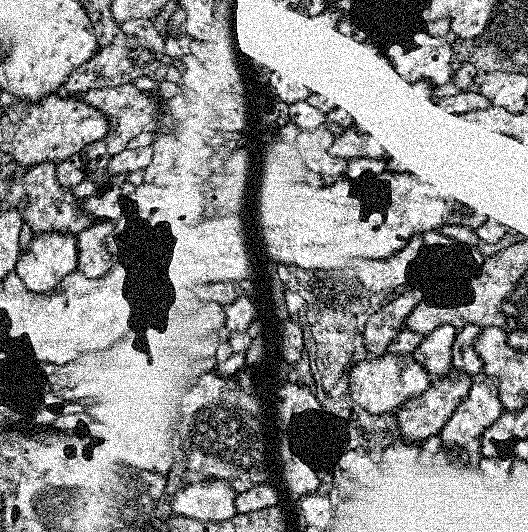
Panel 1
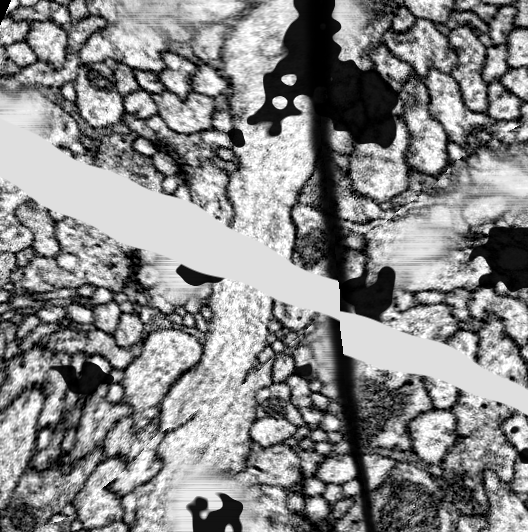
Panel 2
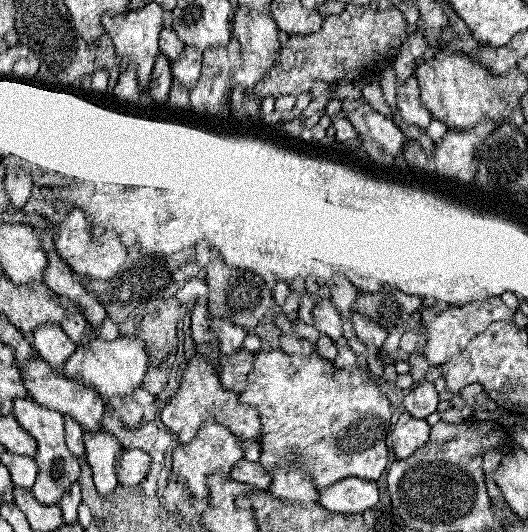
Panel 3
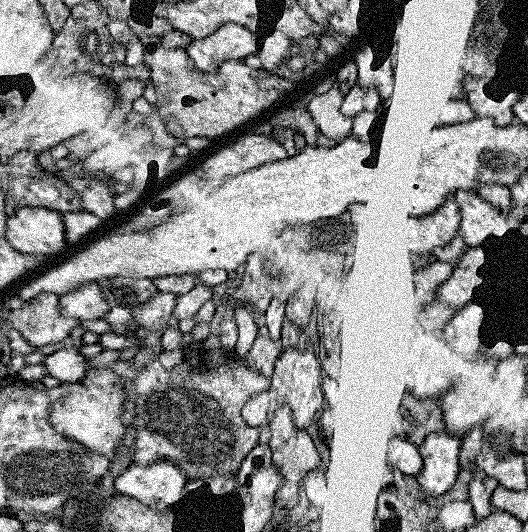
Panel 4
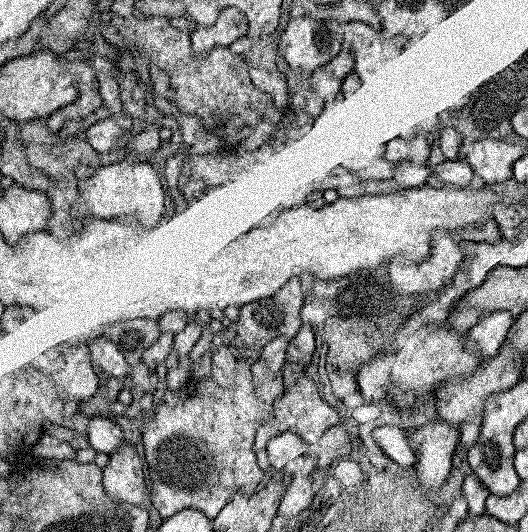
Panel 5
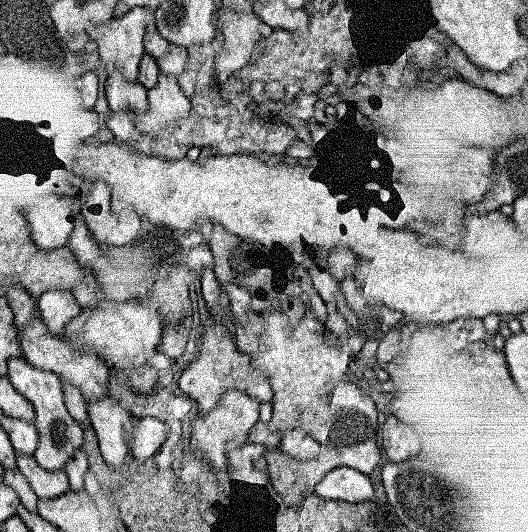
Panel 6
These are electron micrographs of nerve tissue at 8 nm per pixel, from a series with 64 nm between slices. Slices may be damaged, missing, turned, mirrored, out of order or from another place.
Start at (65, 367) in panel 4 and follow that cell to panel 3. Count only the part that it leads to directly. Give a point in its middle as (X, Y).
(420, 401)

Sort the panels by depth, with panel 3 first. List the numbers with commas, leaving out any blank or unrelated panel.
3, 6, 5, 2, 1, 4

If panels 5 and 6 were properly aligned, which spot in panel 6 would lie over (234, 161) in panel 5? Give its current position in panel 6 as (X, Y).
(261, 133)

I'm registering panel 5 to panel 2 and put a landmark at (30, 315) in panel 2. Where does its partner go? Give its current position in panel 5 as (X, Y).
(119, 49)

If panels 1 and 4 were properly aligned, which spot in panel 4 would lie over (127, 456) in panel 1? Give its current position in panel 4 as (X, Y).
(78, 432)

